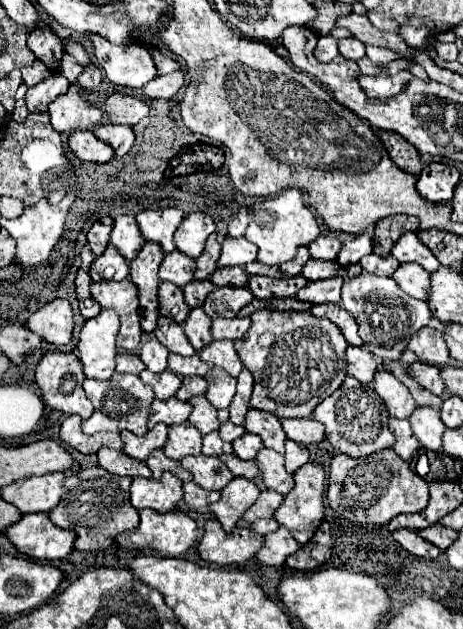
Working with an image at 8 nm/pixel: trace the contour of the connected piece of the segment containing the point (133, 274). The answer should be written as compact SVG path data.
M146 243L134 261L130 261L130 279L138 289L142 331L152 333L158 321L158 267L164 259L162 249L156 243Z

